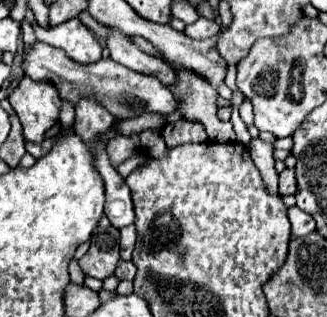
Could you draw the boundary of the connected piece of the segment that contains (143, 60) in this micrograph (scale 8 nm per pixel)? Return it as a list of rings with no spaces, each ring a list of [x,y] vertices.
[[[114,29],[108,37],[108,49],[110,49],[110,59],[118,61],[120,65],[124,65],[132,71],[152,75],[152,77],[160,79],[166,87],[174,87],[178,81],[178,73],[168,63],[164,63],[158,57],[146,55],[142,49],[132,45],[126,35],[116,33]]]

